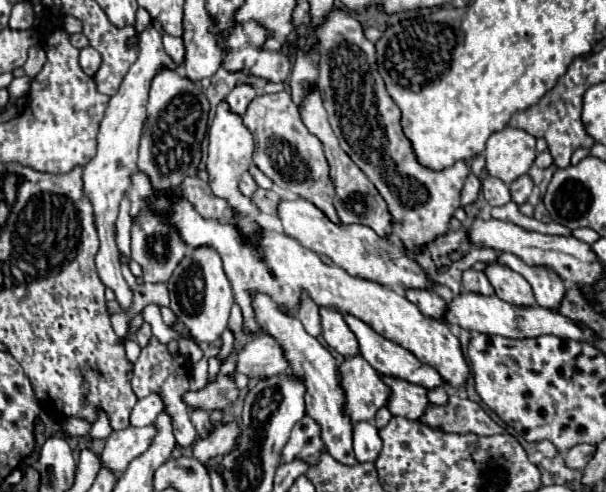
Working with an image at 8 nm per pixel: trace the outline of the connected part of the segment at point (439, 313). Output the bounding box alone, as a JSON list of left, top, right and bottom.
[406,289,446,319]

